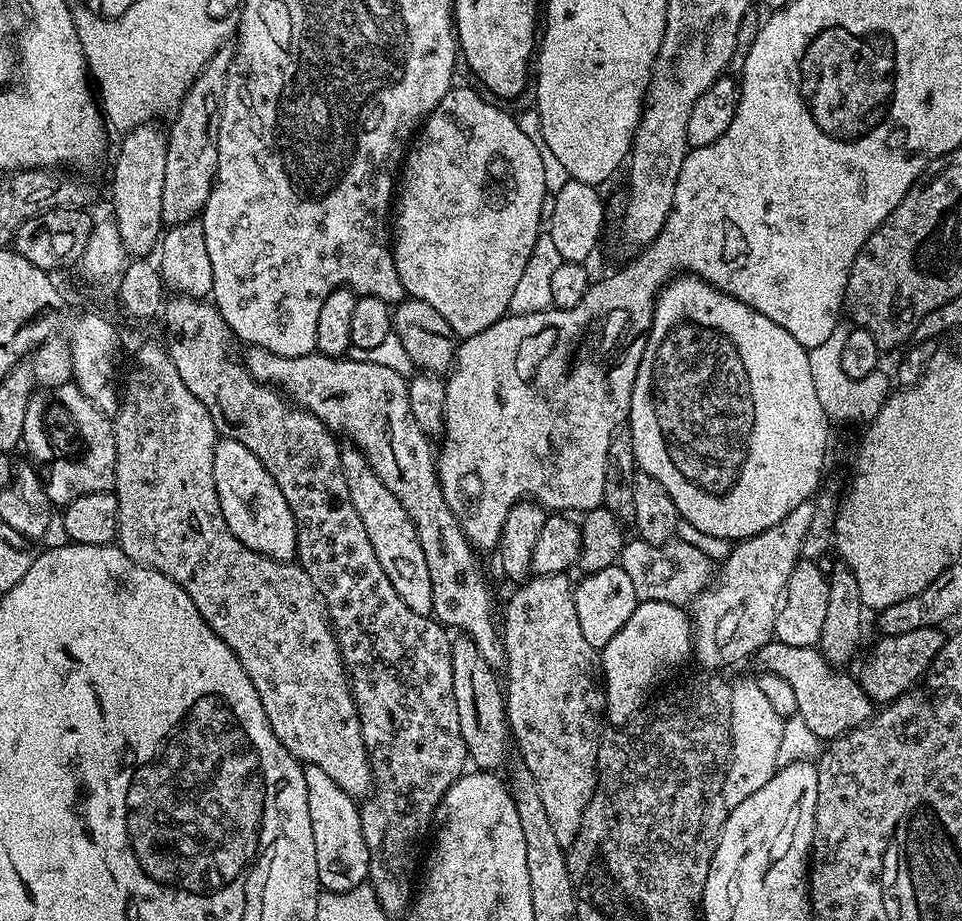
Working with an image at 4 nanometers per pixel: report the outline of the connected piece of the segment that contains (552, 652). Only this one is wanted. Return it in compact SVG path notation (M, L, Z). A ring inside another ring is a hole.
M563 572L546 574L545 576L533 575L523 581L520 588L508 600L504 608L504 620L502 616L502 639L504 642L504 659L508 668L508 680L506 676L506 707L508 709L508 727L514 742L520 746L519 756L522 763L534 774L534 782L538 782L538 794L542 794L542 802L546 805L546 814L550 817L550 826L554 826L554 835L558 842L565 846L571 846L576 840L578 830L582 826L582 814L590 802L590 798L596 789L596 763L598 762L598 750L602 739L602 729L606 724L606 709L604 706L604 669L602 667L601 653L582 635L582 626L578 622L578 610L574 606L574 584L568 581L569 577Z

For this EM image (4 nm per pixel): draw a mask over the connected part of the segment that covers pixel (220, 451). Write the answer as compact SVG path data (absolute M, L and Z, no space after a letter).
M217 439L214 450L214 486L218 490L222 518L226 518L230 534L234 534L242 546L250 546L250 550L275 560L296 560L294 514L290 514L290 506L286 506L286 498L282 498L282 490L278 490L266 466L262 466L257 456L250 454L242 442Z

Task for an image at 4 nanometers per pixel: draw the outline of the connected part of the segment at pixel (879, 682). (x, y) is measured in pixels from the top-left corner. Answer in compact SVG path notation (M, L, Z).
M943 627L910 630L910 634L897 636L881 635L880 641L872 648L864 669L858 672L858 679L862 690L877 705L891 704L899 696L905 695L917 687L916 684L928 675L928 668L938 658L938 650L942 650L946 639Z

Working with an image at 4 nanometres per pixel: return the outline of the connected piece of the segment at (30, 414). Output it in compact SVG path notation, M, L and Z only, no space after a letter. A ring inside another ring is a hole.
M74 382L51 389L44 408L40 396L32 395L26 406L23 447L28 447L31 463L40 475L48 500L63 506L82 494L110 492L116 487L116 451L113 421L98 410Z

